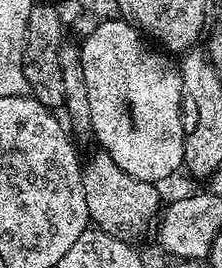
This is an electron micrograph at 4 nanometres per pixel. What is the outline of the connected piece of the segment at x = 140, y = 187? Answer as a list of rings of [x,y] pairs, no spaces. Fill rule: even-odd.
[[[97,149],[82,166],[82,188],[86,192],[86,208],[93,227],[125,240],[136,240],[139,234],[149,233],[154,219],[162,209],[161,187],[155,182],[143,182],[118,168],[104,150]]]

